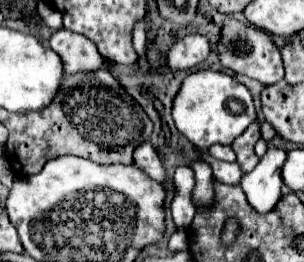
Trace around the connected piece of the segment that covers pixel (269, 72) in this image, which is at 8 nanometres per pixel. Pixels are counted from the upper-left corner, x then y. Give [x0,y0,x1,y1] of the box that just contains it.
[218,18,284,84]

